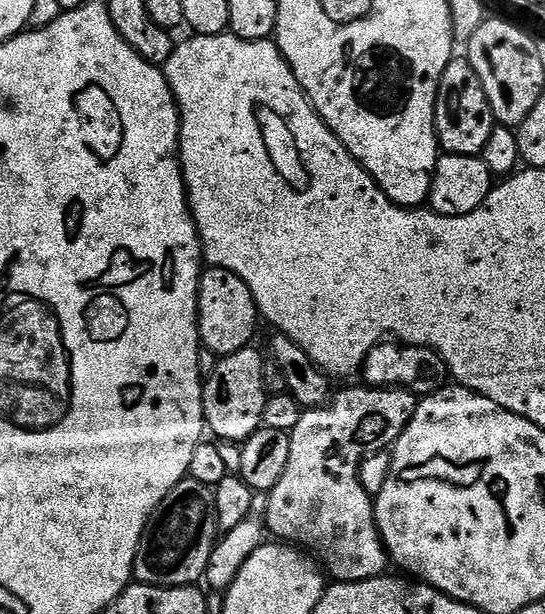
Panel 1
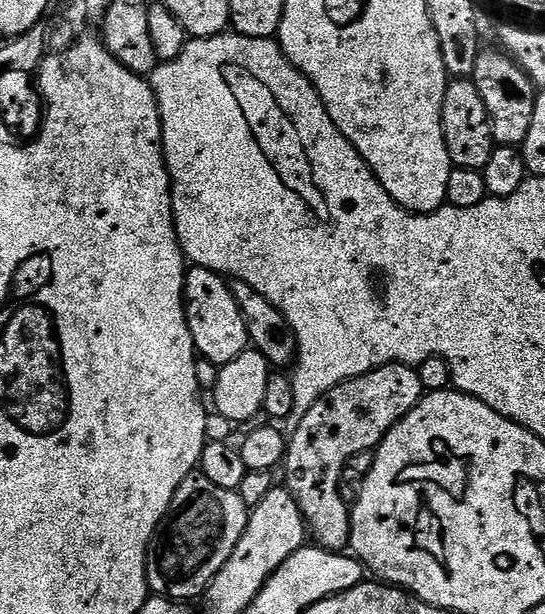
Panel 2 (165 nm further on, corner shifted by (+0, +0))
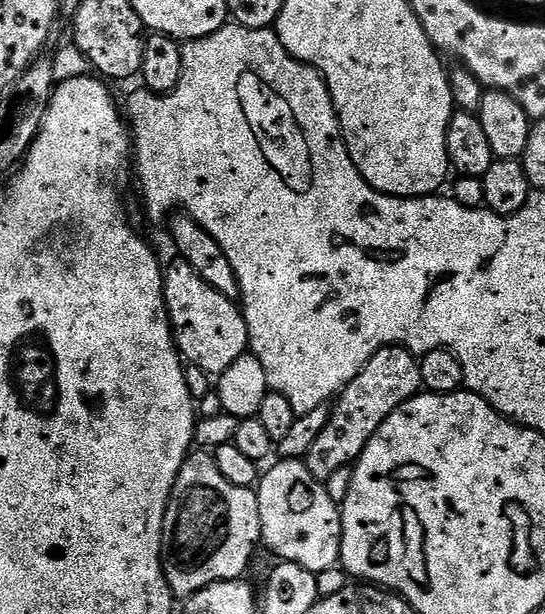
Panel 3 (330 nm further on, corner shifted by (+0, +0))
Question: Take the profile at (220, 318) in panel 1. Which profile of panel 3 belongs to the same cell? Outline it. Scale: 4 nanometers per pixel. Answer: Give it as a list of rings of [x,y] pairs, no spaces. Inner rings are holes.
[[[176,258],[172,265],[164,268],[164,301],[168,307],[168,320],[172,323],[172,336],[176,340],[177,349],[188,364],[206,370],[208,375],[218,378],[231,364],[238,362],[238,358],[249,351],[248,327],[244,321],[244,313],[238,307],[236,300],[226,298],[214,290],[206,282],[202,282],[200,275],[190,266],[190,262]]]

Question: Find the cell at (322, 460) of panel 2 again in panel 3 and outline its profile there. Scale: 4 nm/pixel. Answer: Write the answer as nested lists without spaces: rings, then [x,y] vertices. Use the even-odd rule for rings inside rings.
[[[399,346],[380,348],[366,367],[345,386],[344,391],[335,397],[330,422],[322,426],[322,434],[318,434],[318,438],[314,438],[306,450],[310,474],[314,474],[318,481],[328,482],[339,468],[347,469],[359,460],[370,438],[374,438],[378,426],[382,426],[382,422],[386,422],[394,410],[411,400],[421,388],[420,362],[413,353]]]

